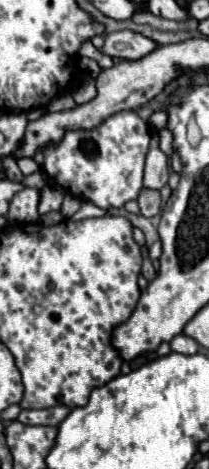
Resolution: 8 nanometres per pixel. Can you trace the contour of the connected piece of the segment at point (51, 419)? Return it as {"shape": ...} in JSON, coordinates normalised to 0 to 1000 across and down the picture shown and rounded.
{"shape":[[[234,868],[234,872],[177,872],[177,876],[100,876],[100,885],[81,889],[100,902],[120,906],[244,906],[273,910],[273,902],[292,902],[292,893],[311,893],[311,885],[330,885],[330,868]]]}

